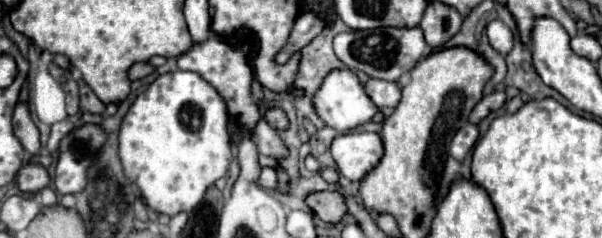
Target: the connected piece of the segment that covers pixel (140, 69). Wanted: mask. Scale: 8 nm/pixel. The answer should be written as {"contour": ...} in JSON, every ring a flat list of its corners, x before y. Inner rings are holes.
{"contour":[[140,62,140,64,134,64,132,68,130,68,130,80,140,80,140,78,146,78,148,74,152,74,156,68,154,66,150,66,148,62]]}

